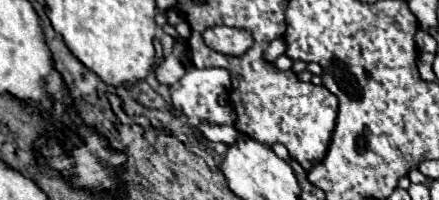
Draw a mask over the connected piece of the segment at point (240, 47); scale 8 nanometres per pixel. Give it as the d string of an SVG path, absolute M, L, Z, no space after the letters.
M226 25L208 27L204 33L204 43L224 55L242 55L246 49L250 49L250 33Z

